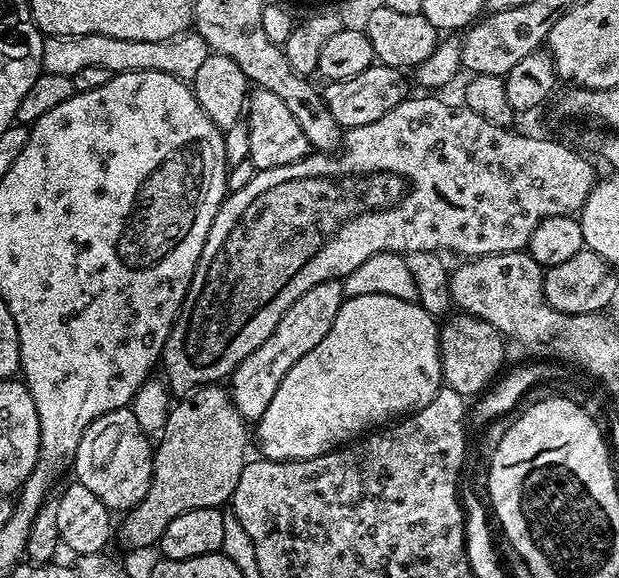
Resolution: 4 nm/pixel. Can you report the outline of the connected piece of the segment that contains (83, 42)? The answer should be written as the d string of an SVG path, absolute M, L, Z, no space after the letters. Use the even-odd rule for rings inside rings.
M193 28L177 32L177 36L169 36L165 40L152 42L134 42L121 40L113 36L86 34L73 36L73 42L54 42L50 37L43 40L43 70L53 68L53 74L65 72L76 74L81 68L109 68L112 74L124 74L130 70L152 70L153 72L169 72L169 76L177 76L184 80L194 80L201 64L208 56L207 41Z

